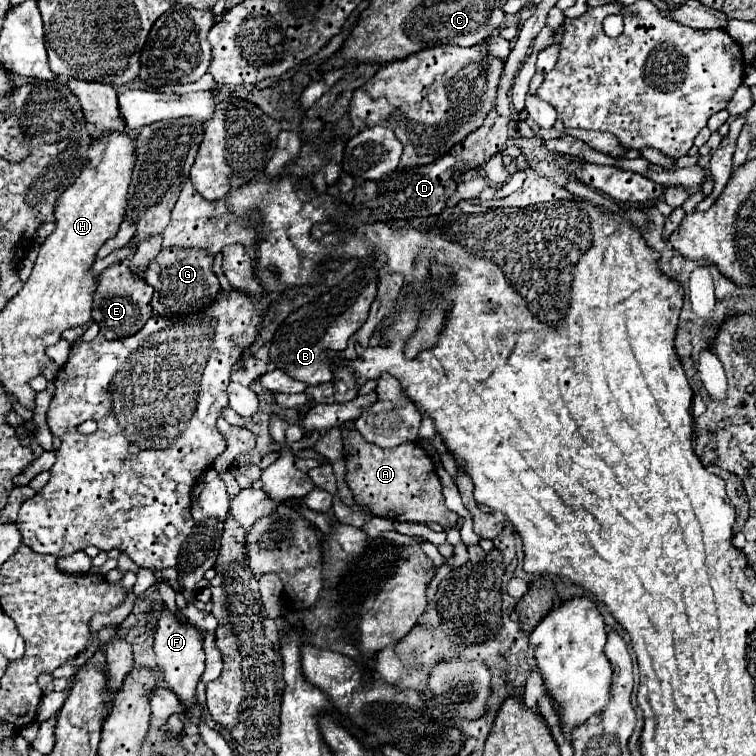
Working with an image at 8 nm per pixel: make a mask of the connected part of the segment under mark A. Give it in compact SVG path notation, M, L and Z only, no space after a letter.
M342 430L346 454L346 482L354 492L354 500L370 506L374 516L398 522L438 522L442 528L452 528L458 514L448 510L442 498L442 486L434 470L434 462L422 444L406 442L396 448L380 448L366 442L358 430Z

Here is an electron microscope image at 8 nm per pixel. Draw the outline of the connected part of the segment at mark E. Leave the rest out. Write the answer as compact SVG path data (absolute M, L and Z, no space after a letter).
M116 262L100 274L100 282L94 292L92 320L100 326L100 334L110 340L132 336L152 316L150 300L152 300L152 286L148 286L146 280L140 278L130 266L126 266L124 262Z

